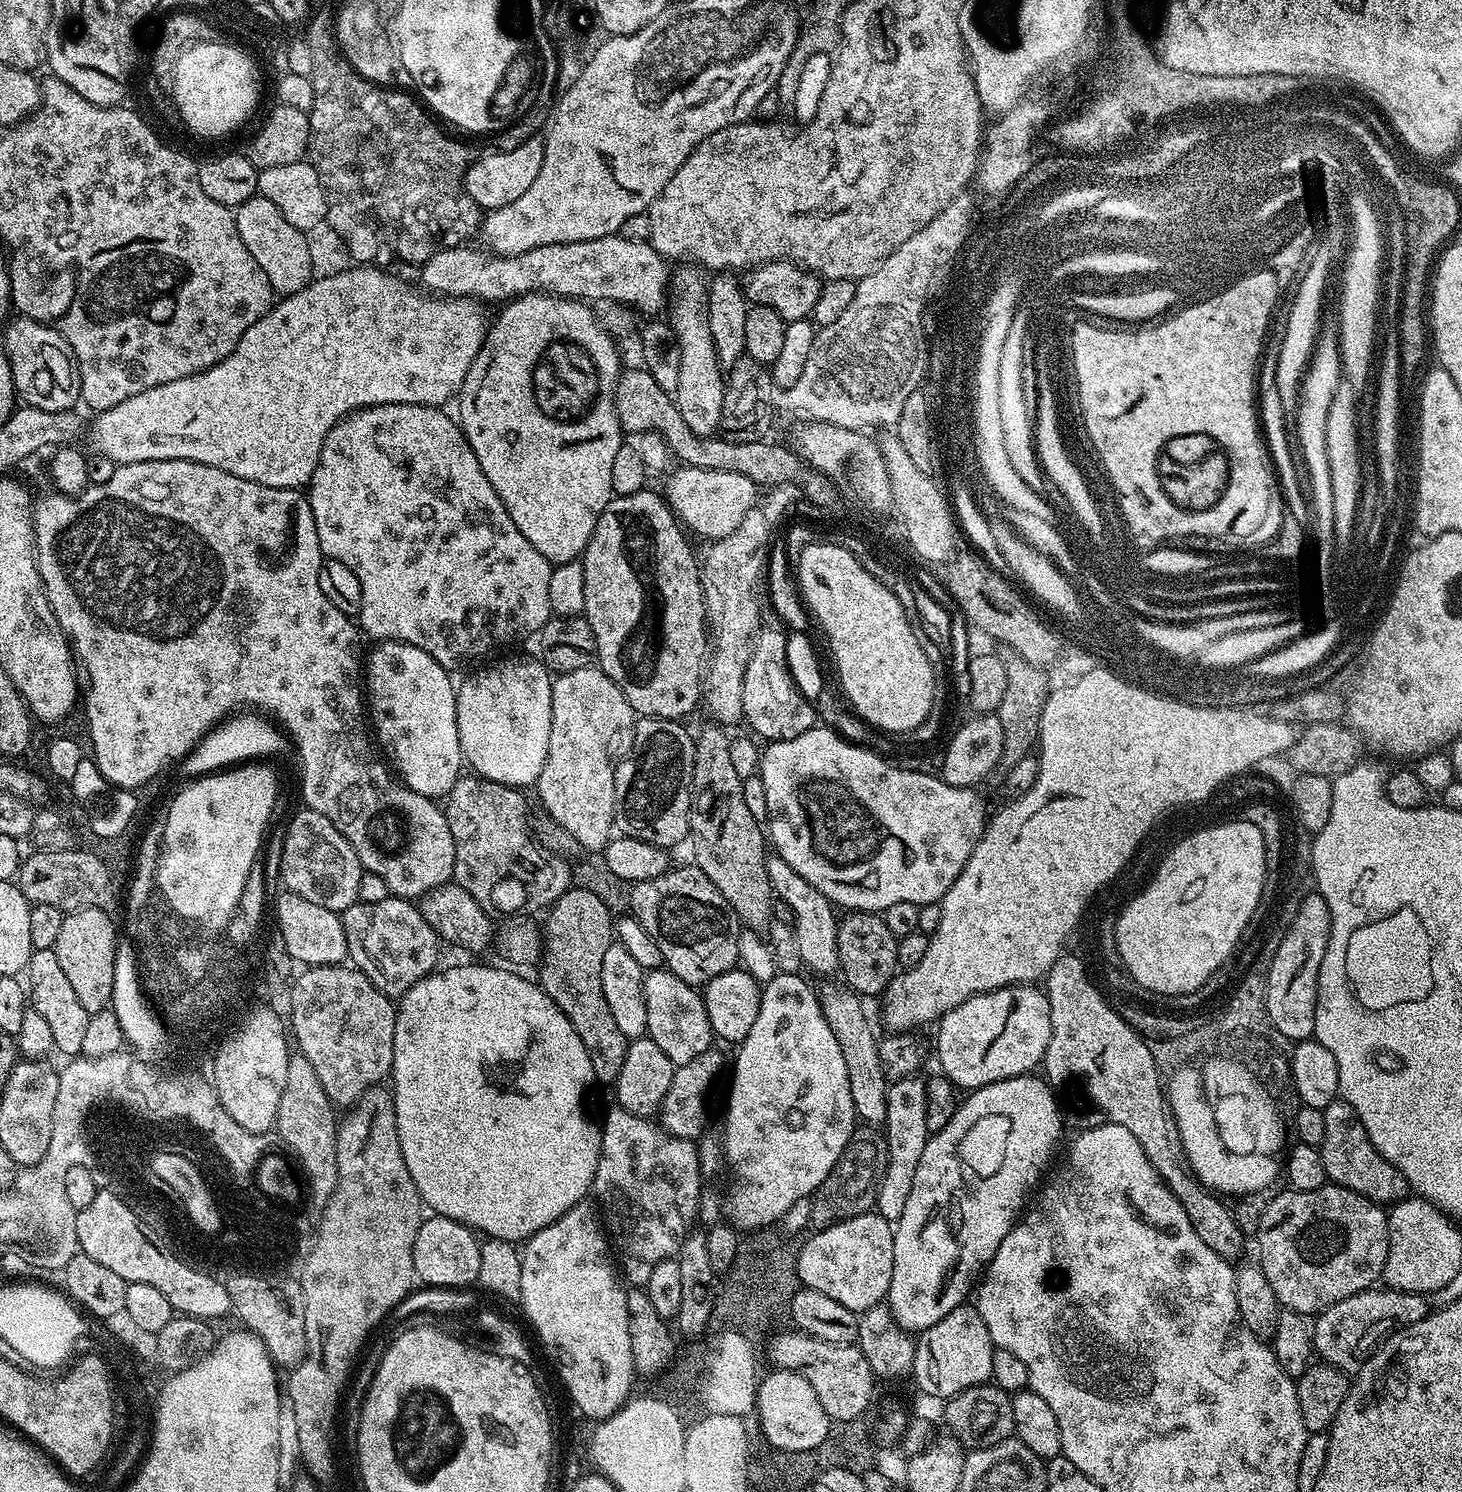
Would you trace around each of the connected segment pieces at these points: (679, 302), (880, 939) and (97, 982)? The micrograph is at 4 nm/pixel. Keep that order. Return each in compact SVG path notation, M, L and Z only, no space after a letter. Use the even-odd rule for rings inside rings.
M692 268L673 271L670 276L670 287L666 292L666 313L668 312L666 323L672 330L681 358L674 399L682 414L682 422L686 422L686 426L690 426L690 430L694 430L696 436L710 436L720 426L726 380L722 375L721 362L714 350L714 338L710 338L706 288L702 280L700 284L700 276L695 272L697 269Z
M849 911L836 925L839 971L844 971L843 983L857 996L879 997L898 970L897 939L890 933L883 915L875 912Z
M79 908L69 912L62 922L62 930L58 934L56 953L62 971L66 973L78 1002L91 1013L107 1009L112 1002L114 990L115 954L118 941L116 924L113 917L101 909Z

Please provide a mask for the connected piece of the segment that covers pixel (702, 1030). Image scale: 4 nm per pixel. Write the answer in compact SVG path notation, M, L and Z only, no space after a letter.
M667 967L649 971L645 975L644 1001L647 1039L657 1044L672 1064L679 1066L690 1062L693 1058L698 1058L698 1054L713 1047L714 1037L703 995L693 985L669 972Z

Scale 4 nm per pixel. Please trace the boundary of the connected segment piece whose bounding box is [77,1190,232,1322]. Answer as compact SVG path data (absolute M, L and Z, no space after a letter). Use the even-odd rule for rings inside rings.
M97 1191L94 1202L86 1210L77 1212L77 1234L79 1251L84 1252L94 1262L102 1262L118 1274L118 1278L134 1282L146 1282L154 1290L162 1290L170 1298L170 1306L177 1313L196 1317L207 1322L216 1322L219 1316L232 1312L232 1303L227 1287L198 1270L191 1269L186 1262L180 1261L153 1235L151 1229L139 1220L138 1214L122 1197L106 1191Z

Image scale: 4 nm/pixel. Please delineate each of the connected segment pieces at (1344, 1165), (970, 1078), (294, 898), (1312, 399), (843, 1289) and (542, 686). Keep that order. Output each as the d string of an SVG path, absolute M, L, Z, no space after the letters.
M1343 1098L1332 1100L1324 1108L1326 1138L1320 1143L1320 1157L1324 1163L1324 1175L1331 1183L1339 1184L1362 1194L1367 1200L1381 1206L1391 1206L1409 1195L1408 1180L1370 1142L1366 1126L1358 1118L1354 1106Z
M1031 983L1009 984L1006 988L996 988L992 992L983 992L970 997L954 1010L941 1016L938 1021L940 1033L936 1036L934 1056L940 1059L939 1071L947 1076L957 1089L975 1090L984 1088L999 1080L1009 1080L1015 1076L1031 1073L1032 1068L1044 1059L1044 1051L1052 1037L1052 1019L1047 991L1040 992Z
M287 890L281 891L281 896L276 900L276 924L275 927L282 934L284 942L286 942L285 950L293 961L300 963L300 966L340 966L348 960L348 947L346 946L346 934L344 933L343 919L337 913L326 910L326 906L317 906L315 902L309 902L307 898L302 898L298 894L289 892Z
M1325 323L1317 337L1312 350L1312 359L1308 362L1308 371L1300 386L1300 398L1296 413L1298 414L1298 434L1295 439L1300 443L1304 456L1308 459L1308 468L1316 476L1328 476L1328 447L1326 446L1326 422L1330 402L1334 394L1341 391L1342 373L1340 360L1339 323Z
M875 1211L813 1231L813 1236L803 1241L798 1258L801 1285L834 1298L834 1302L842 1302L846 1310L857 1314L885 1303L894 1270L893 1231L893 1225Z
M523 659L488 664L456 688L458 738L467 767L475 775L509 786L535 785L550 746L553 677L542 662Z

